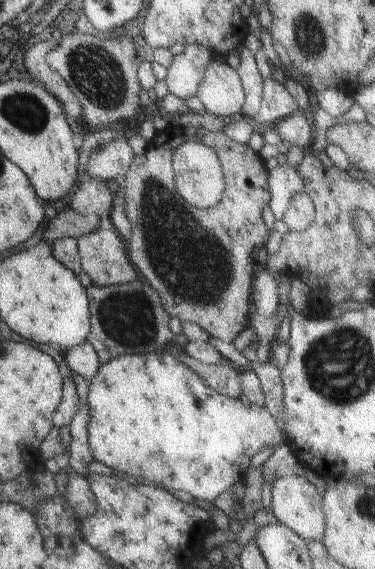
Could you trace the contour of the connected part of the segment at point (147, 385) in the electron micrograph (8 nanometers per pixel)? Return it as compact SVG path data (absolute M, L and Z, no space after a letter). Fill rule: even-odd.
M166 349L158 353L117 355L99 365L88 382L85 403L90 454L94 460L133 481L158 484L162 488L186 492L192 498L211 502L225 490L237 486L258 451L265 448L273 450L286 441L285 434L264 405L259 407L250 403L244 406L240 399L216 392Z

